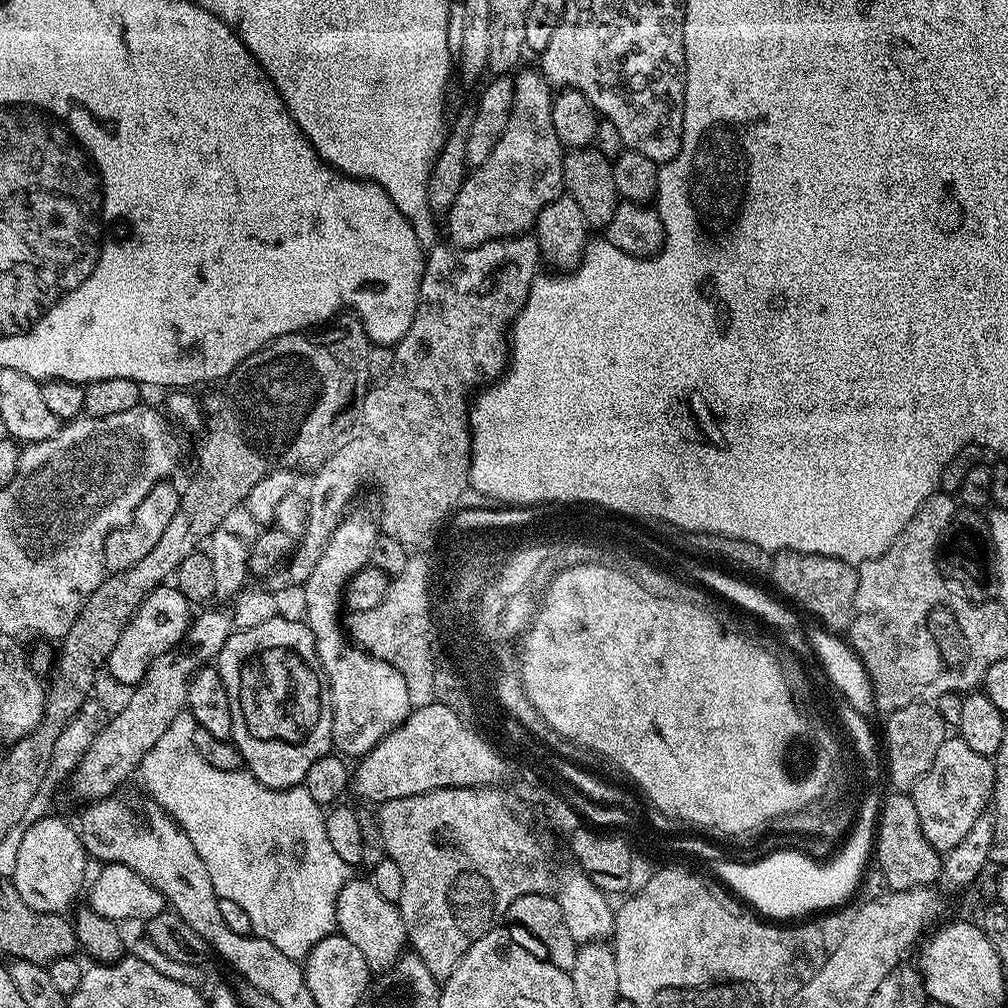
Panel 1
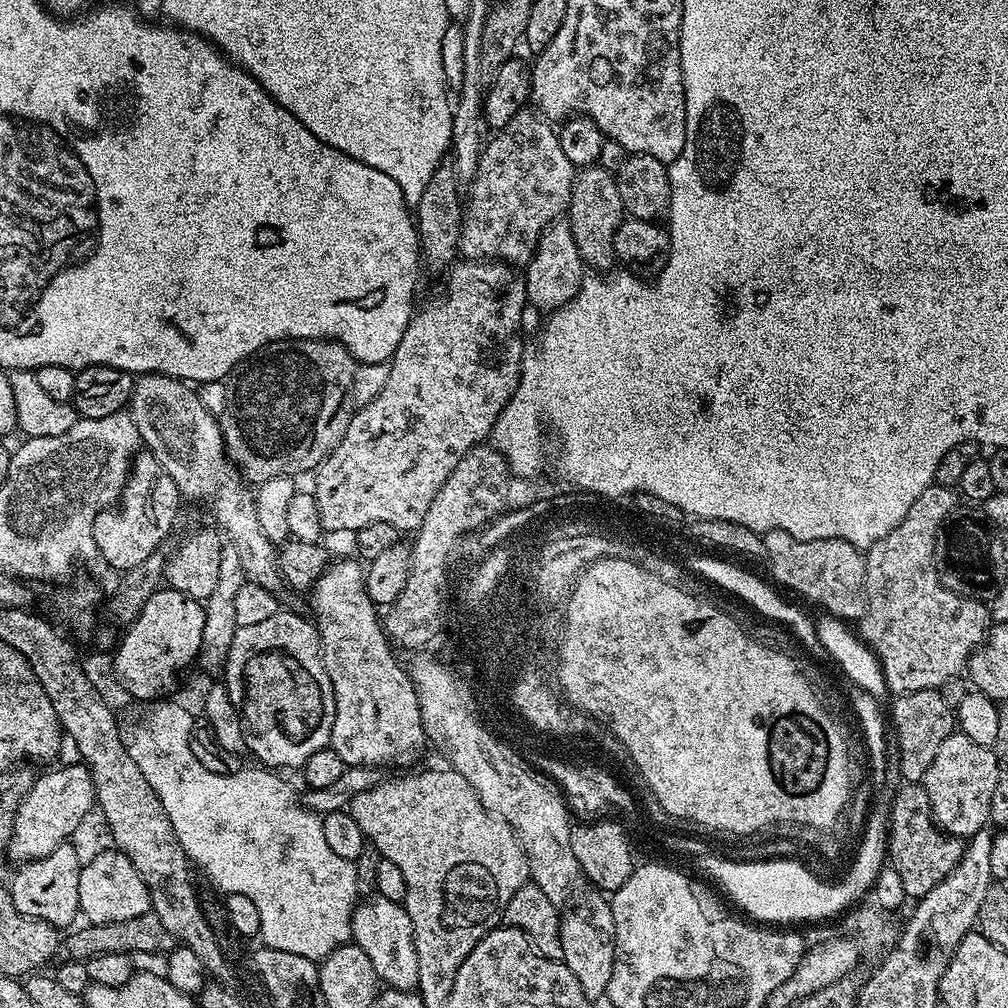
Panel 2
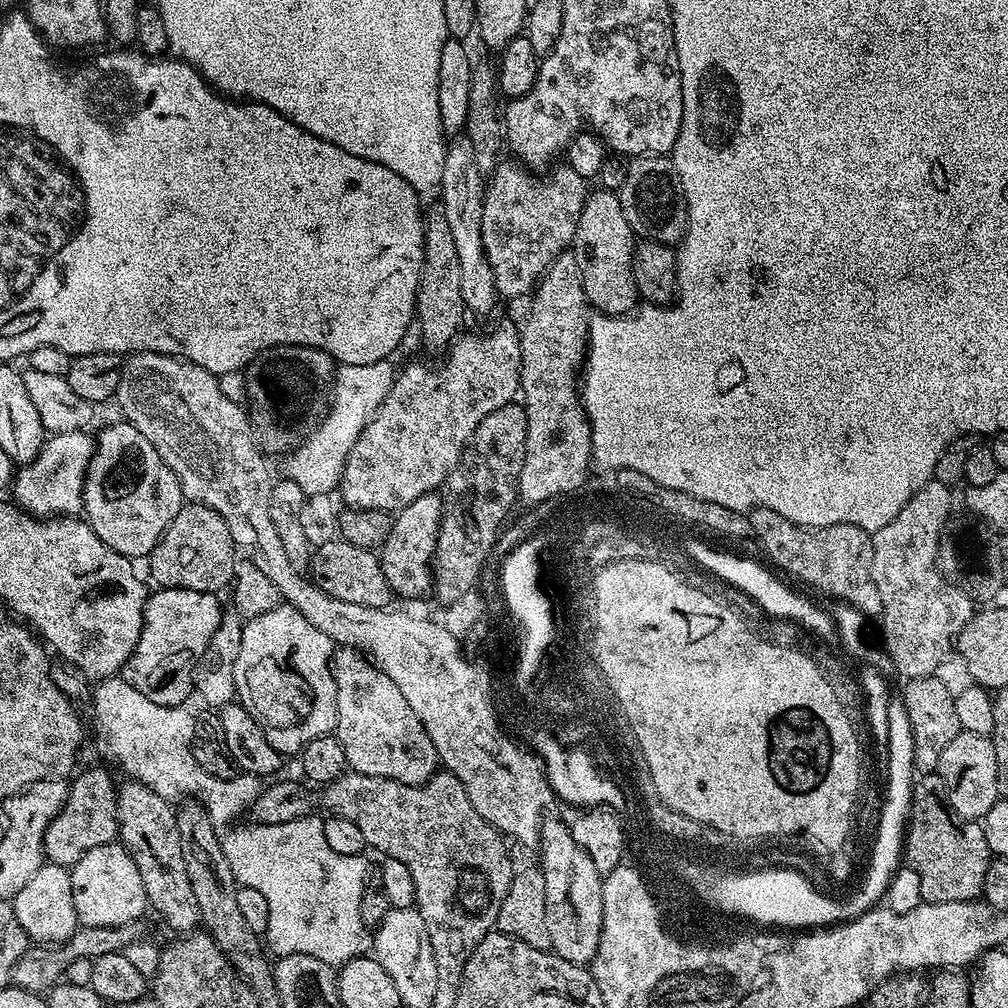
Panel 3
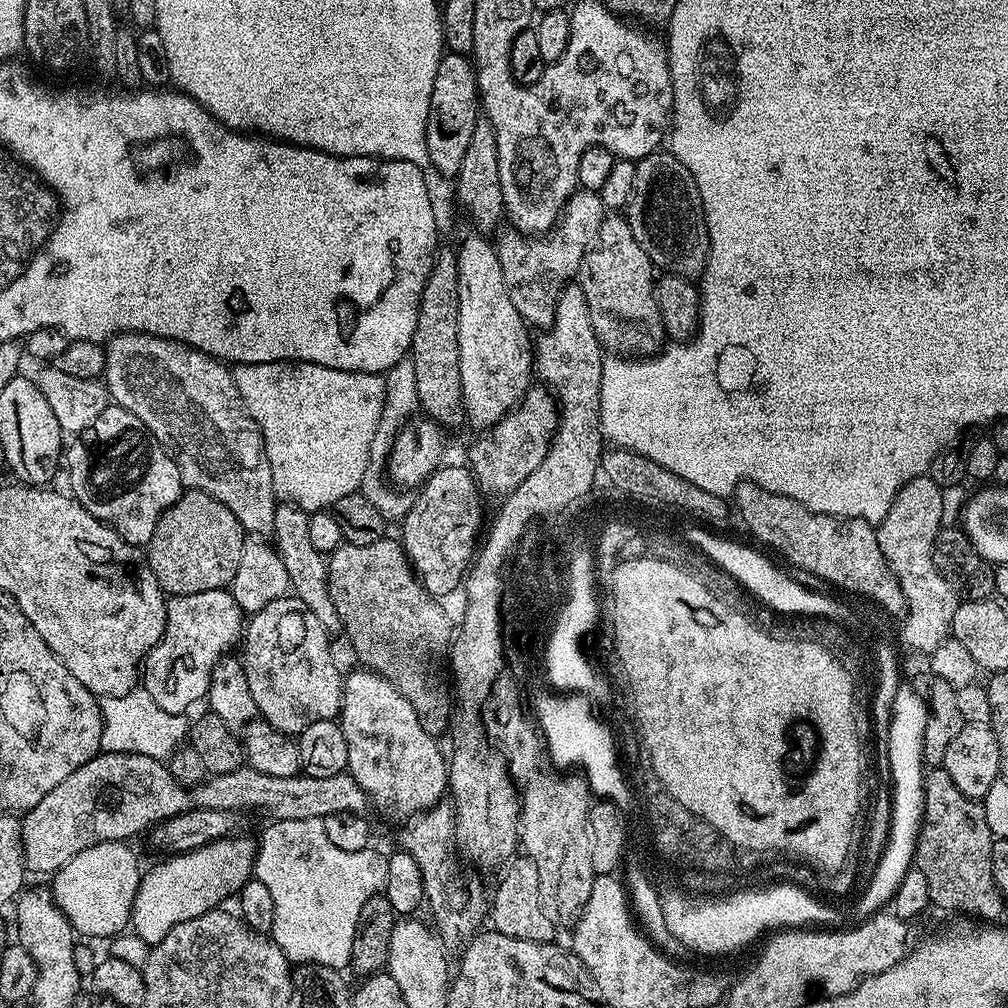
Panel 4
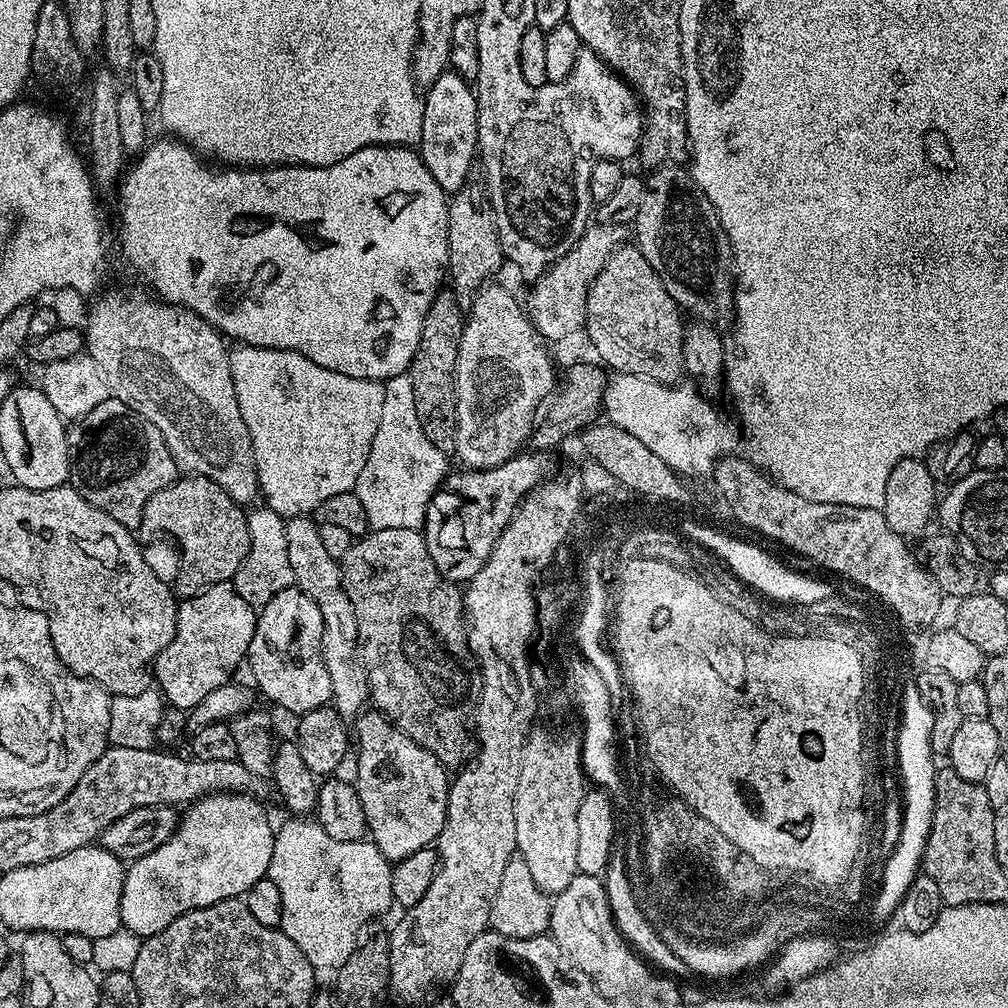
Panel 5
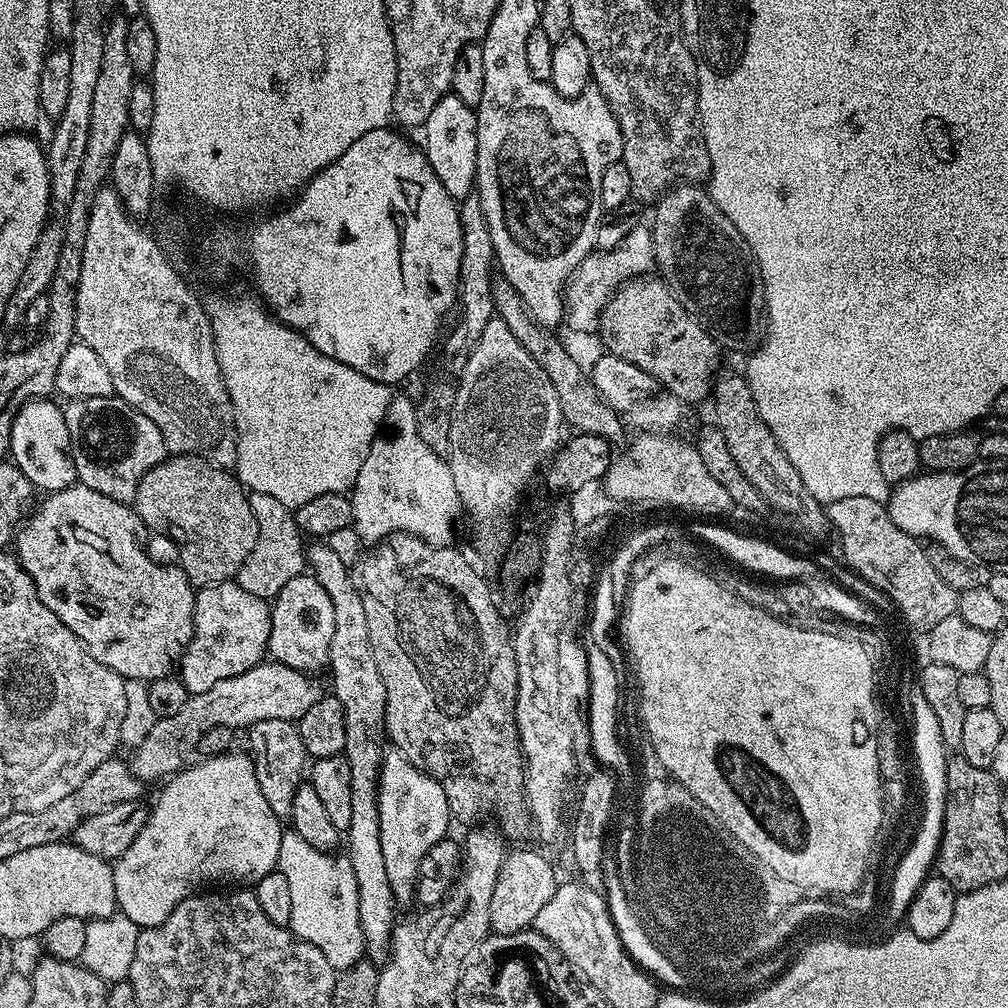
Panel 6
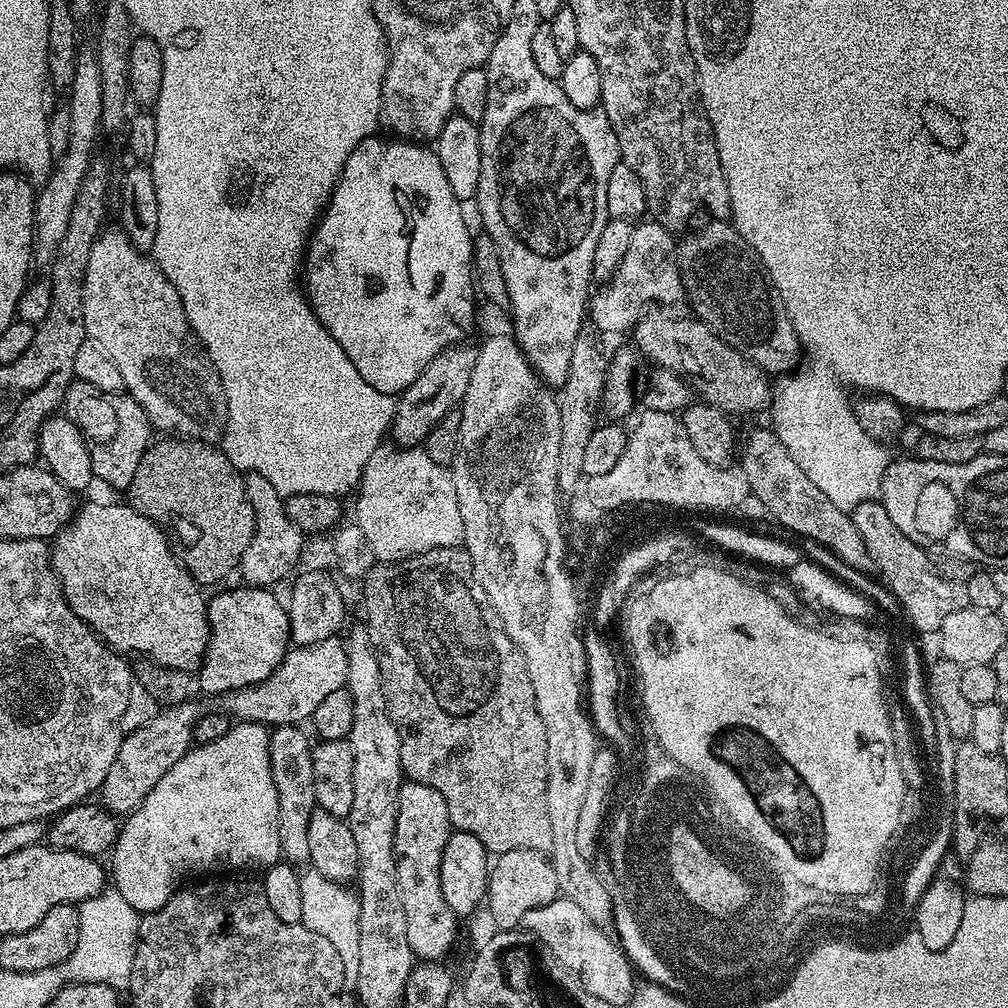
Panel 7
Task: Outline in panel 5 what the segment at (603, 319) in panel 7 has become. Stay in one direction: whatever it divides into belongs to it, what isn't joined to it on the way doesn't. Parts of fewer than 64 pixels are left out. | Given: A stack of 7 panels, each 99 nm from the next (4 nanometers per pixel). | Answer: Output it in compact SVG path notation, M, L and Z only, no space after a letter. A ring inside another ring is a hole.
M607 222L589 223L588 229L582 238L555 264L549 266L547 272L535 277L532 289L528 292L526 311L533 328L540 333L545 341L560 340L571 332L585 327L586 298L592 280L602 270L602 266L616 253L616 249L629 239L630 232L627 227Z

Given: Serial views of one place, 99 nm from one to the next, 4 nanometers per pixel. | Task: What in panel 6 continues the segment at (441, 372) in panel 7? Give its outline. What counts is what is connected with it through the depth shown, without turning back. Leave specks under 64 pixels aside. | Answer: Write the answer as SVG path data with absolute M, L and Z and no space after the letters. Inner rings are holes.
M473 194L459 201L460 225L462 226L462 266L460 267L460 286L458 289L458 313L460 317L452 328L452 333L444 340L444 364L459 374L468 361L468 355L474 350L486 322L496 316L496 307L492 297L492 278L496 264L494 242L490 238L490 226L486 226L486 214L482 214L480 197Z

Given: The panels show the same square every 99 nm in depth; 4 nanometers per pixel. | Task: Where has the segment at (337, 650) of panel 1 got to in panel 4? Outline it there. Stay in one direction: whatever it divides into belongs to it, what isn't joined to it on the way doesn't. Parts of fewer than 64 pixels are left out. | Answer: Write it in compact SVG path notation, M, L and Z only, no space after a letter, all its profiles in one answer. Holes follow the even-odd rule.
M359 670L343 677L338 723L348 743L348 775L362 786L369 801L388 816L407 818L441 803L448 792L446 752L436 745L437 737L422 726L414 706L391 680L371 670Z

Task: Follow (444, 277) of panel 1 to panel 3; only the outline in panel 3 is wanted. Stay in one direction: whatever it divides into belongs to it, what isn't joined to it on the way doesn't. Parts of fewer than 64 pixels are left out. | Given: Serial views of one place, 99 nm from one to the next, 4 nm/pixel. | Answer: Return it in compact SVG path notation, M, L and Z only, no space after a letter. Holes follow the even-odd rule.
M500 324L490 329L484 337L461 335L448 348L444 357L445 360L437 368L432 364L408 362L397 371L396 381L390 386L382 406L378 406L372 421L362 430L358 442L354 442L354 450L350 450L346 460L338 492L344 495L343 503L348 508L392 514L414 502L414 498L436 492L439 484L441 487L456 469L461 454L478 430L482 418L517 399L522 366L517 325Z

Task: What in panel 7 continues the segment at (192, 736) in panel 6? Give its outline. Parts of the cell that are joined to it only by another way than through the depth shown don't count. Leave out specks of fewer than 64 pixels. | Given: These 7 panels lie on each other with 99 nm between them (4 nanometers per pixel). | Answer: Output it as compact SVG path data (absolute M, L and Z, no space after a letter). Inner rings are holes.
M331 636L317 644L293 647L274 670L274 674L270 674L270 678L252 688L240 688L236 692L227 693L223 697L223 711L229 717L236 716L232 718L237 721L249 720L265 726L300 726L311 721L319 704L332 691L343 688L348 683L348 649L338 641L336 636ZM189 699L172 707L157 711L156 717L146 726L127 733L118 750L118 758L110 765L110 774L106 774L104 787L98 796L103 807L117 817L124 818L135 812L137 806L154 790L154 786L178 758L182 758L193 747L192 731L200 721L202 709L195 699Z

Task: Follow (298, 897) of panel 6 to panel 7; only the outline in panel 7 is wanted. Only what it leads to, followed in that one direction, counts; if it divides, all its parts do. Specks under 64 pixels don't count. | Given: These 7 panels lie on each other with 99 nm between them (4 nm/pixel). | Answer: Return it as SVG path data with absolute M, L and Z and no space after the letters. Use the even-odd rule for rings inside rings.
M315 870L305 871L301 875L302 882L302 918L301 924L305 924L314 934L322 934L326 942L331 942L334 950L338 950L338 958L342 958L342 970L344 971L345 985L355 986L358 982L358 914L360 913L360 898L351 887L339 884L337 880L326 878Z

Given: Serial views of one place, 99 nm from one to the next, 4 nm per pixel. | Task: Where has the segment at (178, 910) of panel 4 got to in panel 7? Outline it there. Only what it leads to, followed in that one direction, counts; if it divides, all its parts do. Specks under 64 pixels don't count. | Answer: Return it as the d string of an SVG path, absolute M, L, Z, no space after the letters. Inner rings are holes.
M249 720L233 723L226 730L226 734L222 734L222 738L214 738L214 742L196 744L189 748L185 756L178 758L178 762L174 762L174 766L170 766L170 770L166 770L166 774L162 774L162 779L154 786L154 790L150 790L150 794L146 794L146 798L137 806L135 812L121 823L116 844L110 853L110 859L112 859L110 880L111 883L112 880L116 883L113 884L114 891L122 894L122 898L126 898L126 902L130 902L130 906L134 906L136 912L141 914L153 912L166 906L166 902L173 892L177 891L178 885L181 883L179 880L183 878L184 872L208 872L215 864L220 868L263 870L272 864L281 863L280 839L278 838L278 790L274 786L274 778L272 777L272 755L268 749L269 743L270 732L265 725L255 724Z

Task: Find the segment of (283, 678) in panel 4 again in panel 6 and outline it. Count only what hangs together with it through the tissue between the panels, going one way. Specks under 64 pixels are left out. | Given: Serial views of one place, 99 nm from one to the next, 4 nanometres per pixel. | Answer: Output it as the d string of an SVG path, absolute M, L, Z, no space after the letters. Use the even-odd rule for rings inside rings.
M301 574L298 578L290 578L286 586L271 601L272 621L270 622L270 638L268 639L267 655L277 664L285 664L299 672L316 674L328 663L328 647L330 638L334 638L334 604L322 590L322 582L316 580L315 575Z

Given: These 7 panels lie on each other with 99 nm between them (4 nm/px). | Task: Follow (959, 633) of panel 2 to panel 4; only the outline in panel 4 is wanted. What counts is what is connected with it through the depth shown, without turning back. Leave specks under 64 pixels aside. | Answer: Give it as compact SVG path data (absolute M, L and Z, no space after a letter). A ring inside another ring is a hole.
M925 474L906 482L898 490L886 518L876 528L878 546L884 561L900 584L904 595L904 640L916 652L931 654L944 640L949 639L952 619L958 605L956 591L942 578L934 566L934 542L944 520L945 489Z

